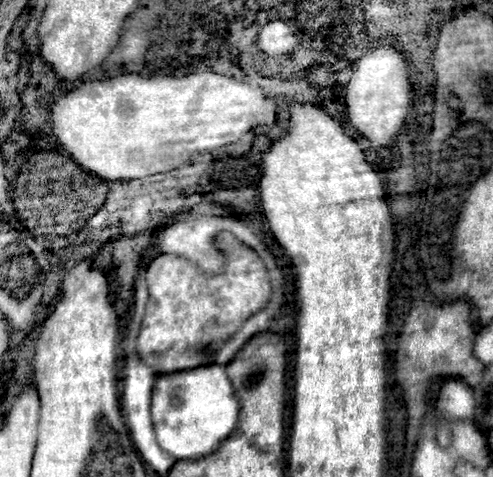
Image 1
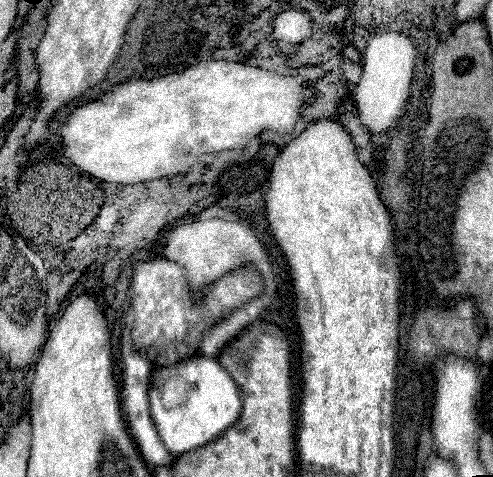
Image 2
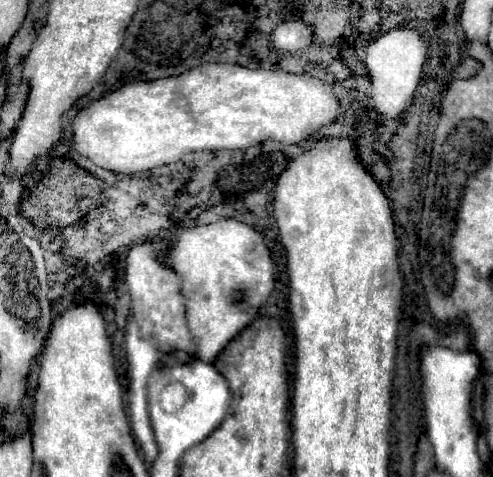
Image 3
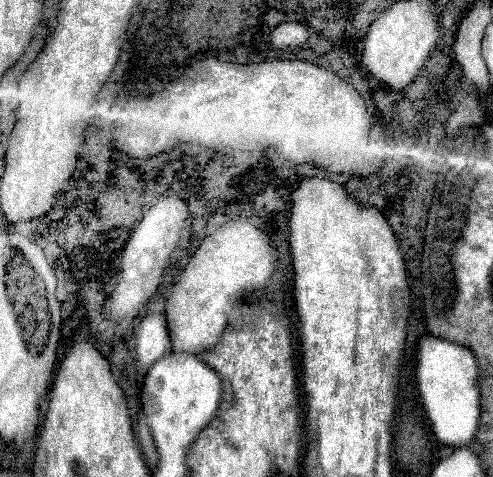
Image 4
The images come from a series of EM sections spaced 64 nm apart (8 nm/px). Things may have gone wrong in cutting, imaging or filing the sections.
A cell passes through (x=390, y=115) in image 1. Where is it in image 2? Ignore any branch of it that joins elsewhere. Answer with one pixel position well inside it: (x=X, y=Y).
(x=388, y=63)

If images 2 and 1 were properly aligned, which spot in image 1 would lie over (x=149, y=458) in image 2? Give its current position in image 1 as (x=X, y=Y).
(x=146, y=460)

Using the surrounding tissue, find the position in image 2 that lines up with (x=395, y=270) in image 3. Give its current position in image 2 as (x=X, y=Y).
(x=396, y=266)

